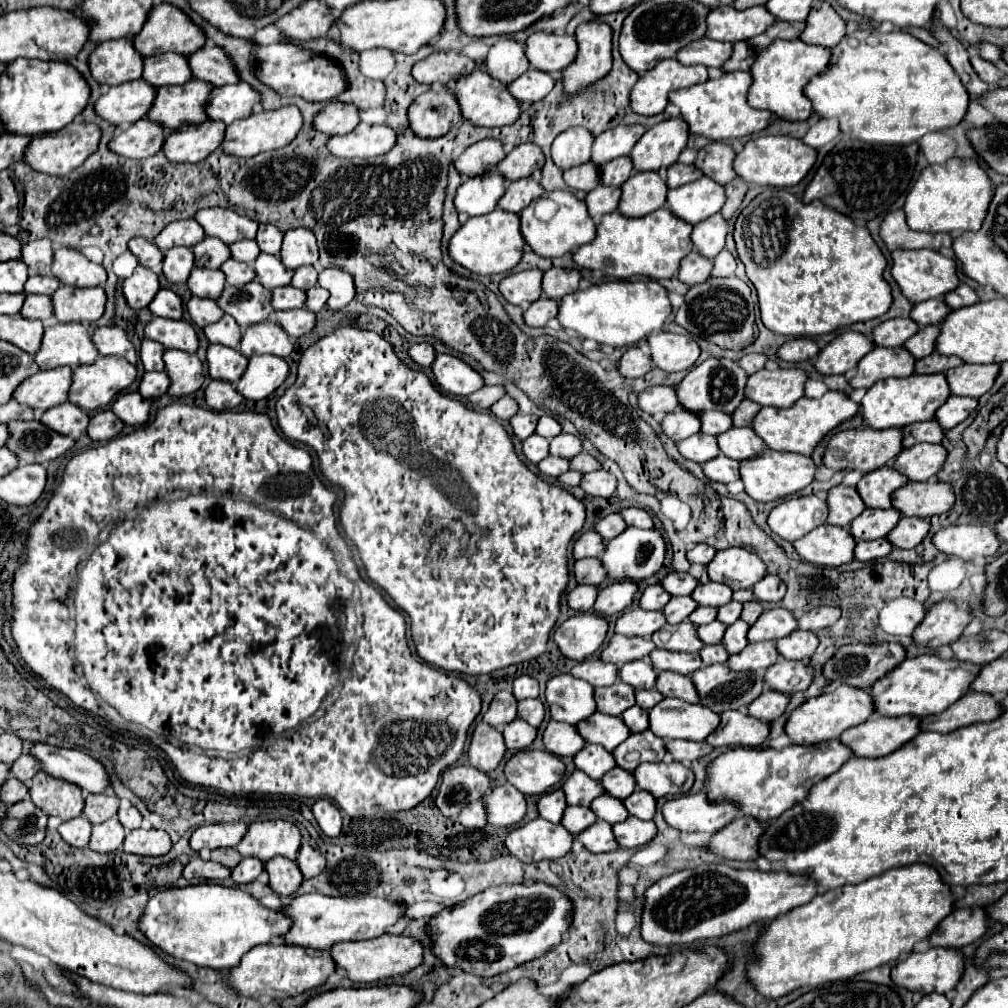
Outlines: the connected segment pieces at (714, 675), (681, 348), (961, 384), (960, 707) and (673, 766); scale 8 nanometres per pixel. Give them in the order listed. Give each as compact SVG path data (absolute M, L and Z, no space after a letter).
M713 664L705 670L699 668L691 674L699 692L701 704L717 714L727 710L747 708L765 686L765 680L757 672L735 672L727 664Z
M671 332L651 334L649 346L655 366L659 366L665 372L689 370L701 354L699 344L689 334L671 334Z
M963 364L959 368L951 368L947 372L947 382L951 386L951 394L957 396L983 396L991 390L995 378L999 376L999 364Z
M967 692L963 698L951 704L945 712L923 718L921 730L933 730L933 732L947 734L969 724L991 722L1001 712L1003 708L999 708L999 702L993 696L985 696L983 692Z
M655 762L655 764L639 764L633 772L639 790L651 792L655 798L667 794L685 794L691 790L695 782L695 774L691 768L679 762Z

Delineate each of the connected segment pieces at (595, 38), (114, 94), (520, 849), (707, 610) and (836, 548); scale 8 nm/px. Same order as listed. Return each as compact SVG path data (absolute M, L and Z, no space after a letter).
M589 20L577 26L575 32L579 54L571 66L563 70L565 92L585 88L611 70L611 38L613 28L599 20Z
M145 80L117 84L95 102L95 112L115 126L123 122L137 122L139 118L147 116L147 108L151 108L155 92L157 88L151 88L151 84Z
M535 818L525 826L509 832L505 846L509 852L523 862L557 860L571 850L573 834L561 824L551 824L543 818Z
M699 606L691 616L689 620L697 626L703 626L703 624L709 624L717 618L717 608L711 608L711 606Z
M823 524L793 542L799 556L821 566L841 566L855 560L855 538L849 530Z

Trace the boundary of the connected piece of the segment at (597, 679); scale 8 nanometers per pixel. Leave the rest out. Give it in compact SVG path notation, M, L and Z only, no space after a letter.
M583 660L579 662L571 674L575 678L581 678L581 680L587 680L589 684L593 684L595 688L597 686L611 686L619 680L619 668L615 664L607 664L603 660Z

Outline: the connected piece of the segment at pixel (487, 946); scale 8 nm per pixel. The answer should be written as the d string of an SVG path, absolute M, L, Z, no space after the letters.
M543 882L501 884L487 888L485 892L453 908L445 908L441 914L431 918L427 930L435 942L435 954L443 960L445 966L457 966L477 976L495 976L547 954L561 942L563 934L567 932L567 926L571 926L571 920L573 920L571 900L567 900L567 896L559 892L559 888L551 888L551 884Z

